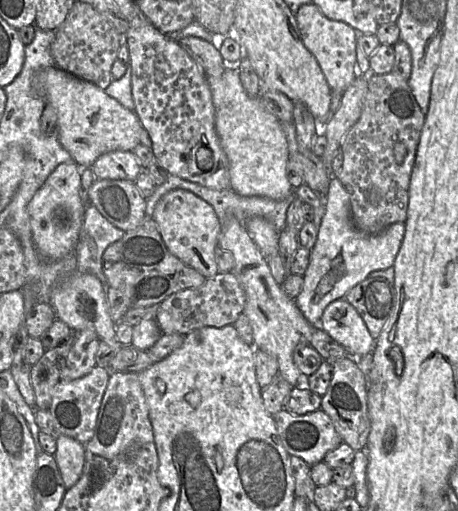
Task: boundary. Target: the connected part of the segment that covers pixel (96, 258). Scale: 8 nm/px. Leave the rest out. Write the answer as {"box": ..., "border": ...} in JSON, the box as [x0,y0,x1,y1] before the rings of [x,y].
{"box":[75,204,125,290],"border":[[[87,204],[82,231],[75,249],[77,272],[95,275],[107,290],[108,283],[103,272],[103,253],[124,234],[125,231],[111,224],[93,204]]]}

